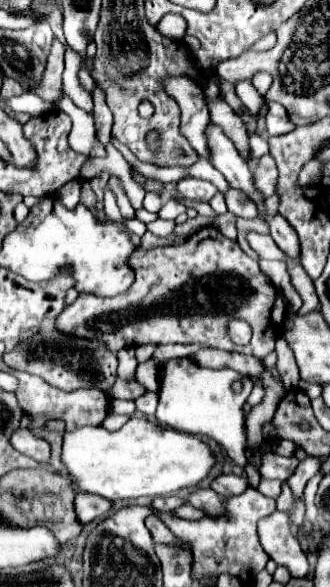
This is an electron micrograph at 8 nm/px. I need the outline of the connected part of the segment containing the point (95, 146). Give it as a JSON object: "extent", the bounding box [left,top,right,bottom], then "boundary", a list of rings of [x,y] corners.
{"extent":[58,96,106,157],"boundary":[[[64,96],[58,102],[58,108],[72,118],[70,146],[76,152],[86,154],[87,157],[106,157],[106,148],[96,137],[94,118],[88,112],[84,112],[82,108],[74,106],[74,102],[68,96]]]}

